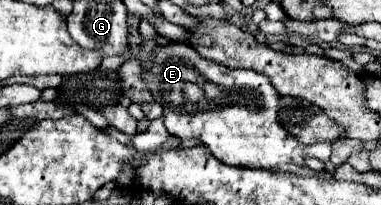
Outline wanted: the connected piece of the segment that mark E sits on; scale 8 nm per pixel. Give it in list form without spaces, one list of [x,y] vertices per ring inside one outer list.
[[[172,42],[154,54],[144,68],[144,76],[156,102],[164,108],[164,124],[170,136],[178,140],[200,140],[224,164],[272,170],[280,164],[306,166],[306,158],[330,160],[330,142],[302,144],[280,126],[280,94],[276,94],[264,74],[228,70],[226,66],[202,58],[192,46]]]

